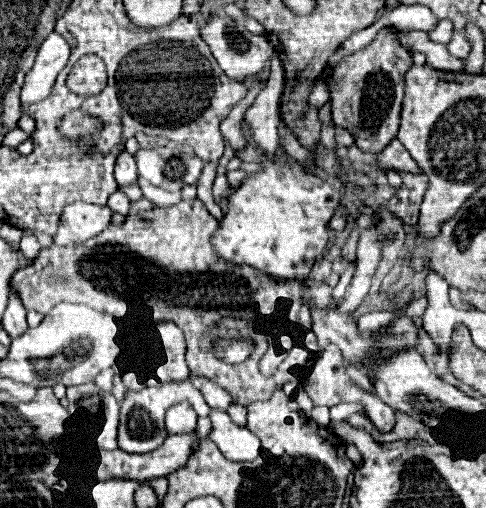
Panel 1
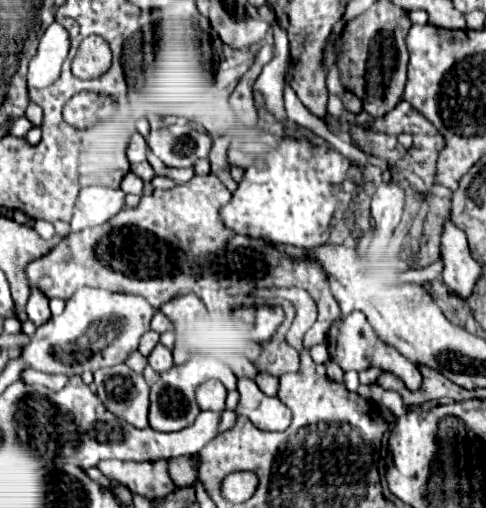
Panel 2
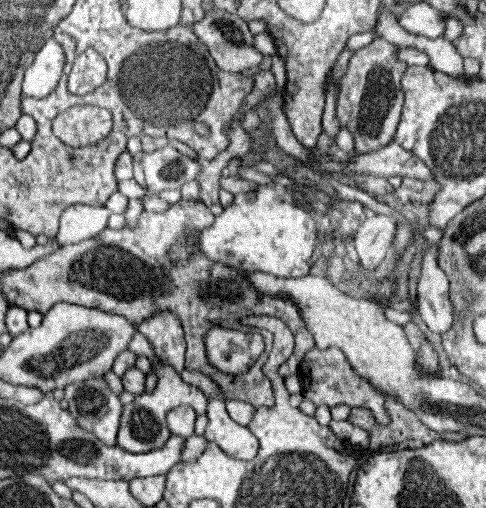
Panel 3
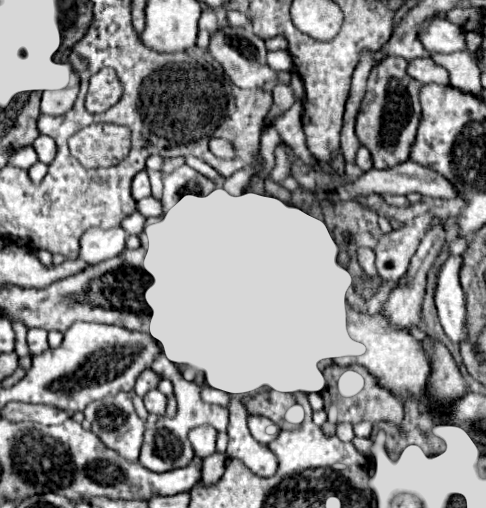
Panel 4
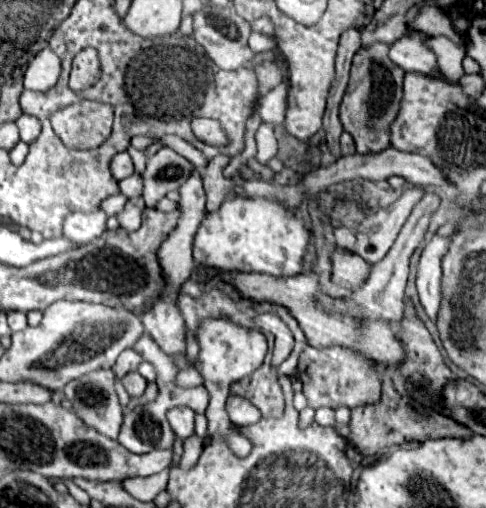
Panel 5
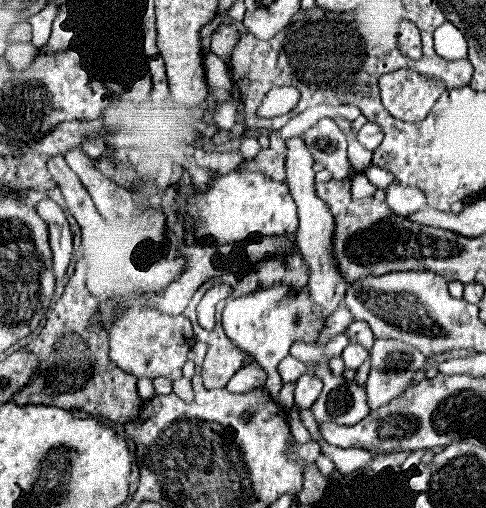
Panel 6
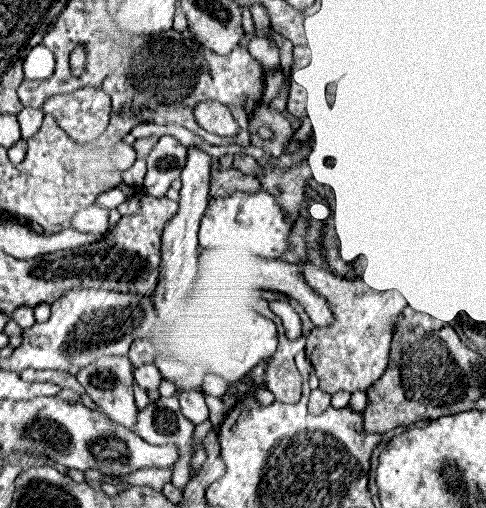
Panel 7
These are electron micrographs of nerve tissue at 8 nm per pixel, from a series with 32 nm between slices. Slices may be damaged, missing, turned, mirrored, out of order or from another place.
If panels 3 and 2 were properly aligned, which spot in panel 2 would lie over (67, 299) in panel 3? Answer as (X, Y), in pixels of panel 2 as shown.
(88, 283)

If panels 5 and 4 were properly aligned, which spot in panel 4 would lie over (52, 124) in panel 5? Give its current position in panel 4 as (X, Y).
(70, 144)

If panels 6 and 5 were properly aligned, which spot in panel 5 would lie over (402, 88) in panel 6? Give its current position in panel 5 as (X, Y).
(89, 117)

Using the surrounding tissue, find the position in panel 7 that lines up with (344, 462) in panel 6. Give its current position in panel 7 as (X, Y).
(160, 480)

